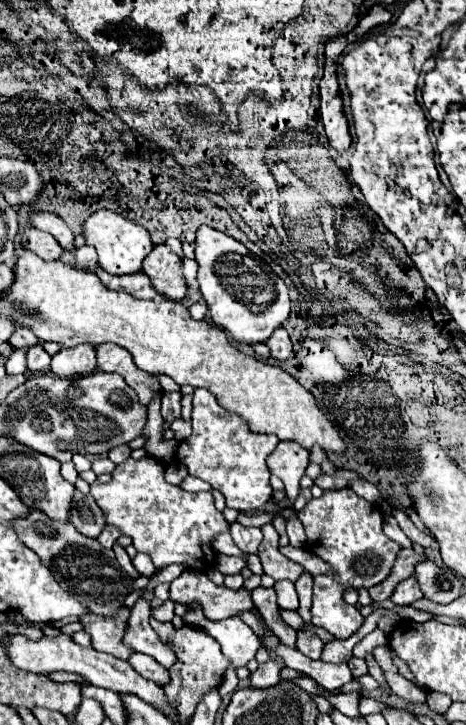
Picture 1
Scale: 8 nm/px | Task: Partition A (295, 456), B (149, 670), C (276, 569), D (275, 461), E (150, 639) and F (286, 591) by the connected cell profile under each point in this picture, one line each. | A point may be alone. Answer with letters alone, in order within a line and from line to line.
A D
B
C
E
F

